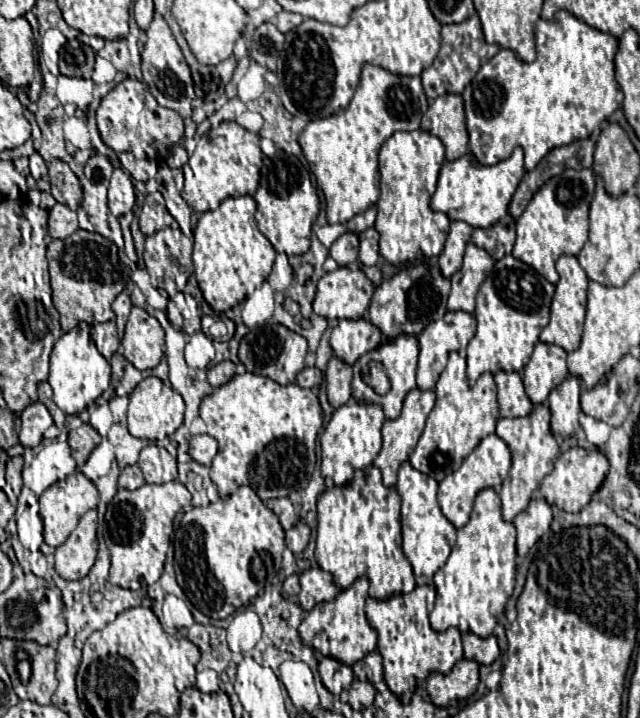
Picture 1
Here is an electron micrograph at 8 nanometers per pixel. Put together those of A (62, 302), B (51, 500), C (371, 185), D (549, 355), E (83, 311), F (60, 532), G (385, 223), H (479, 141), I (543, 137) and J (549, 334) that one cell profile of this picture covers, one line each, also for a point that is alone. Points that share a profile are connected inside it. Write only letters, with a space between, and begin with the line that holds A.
A E
B F
C
D
G
H I
J

